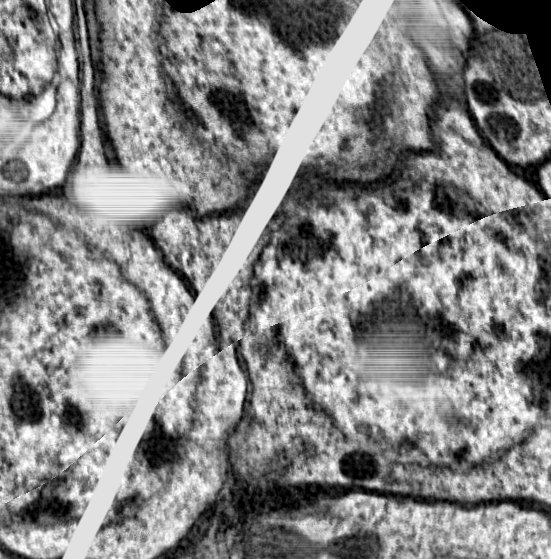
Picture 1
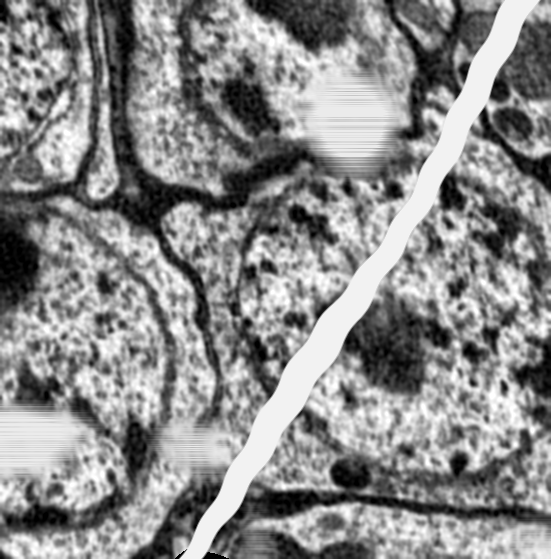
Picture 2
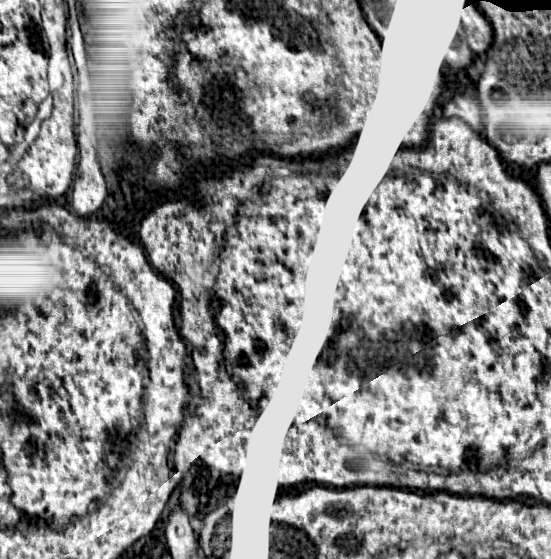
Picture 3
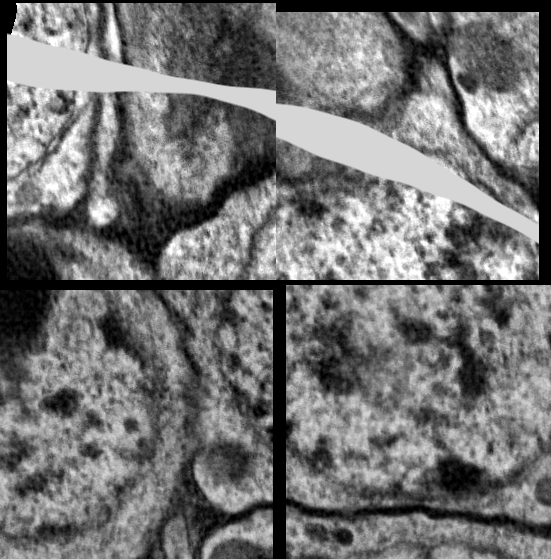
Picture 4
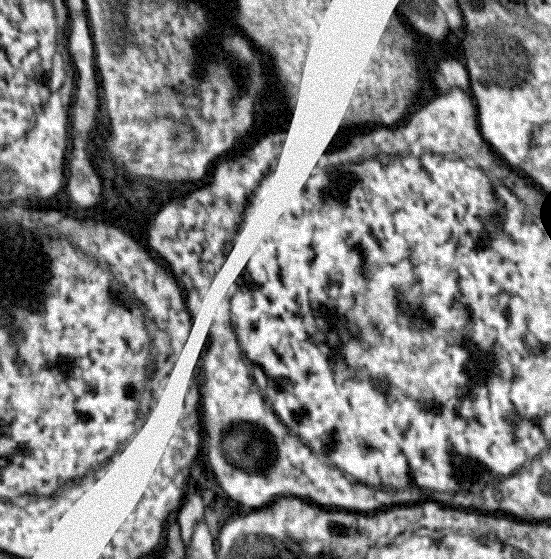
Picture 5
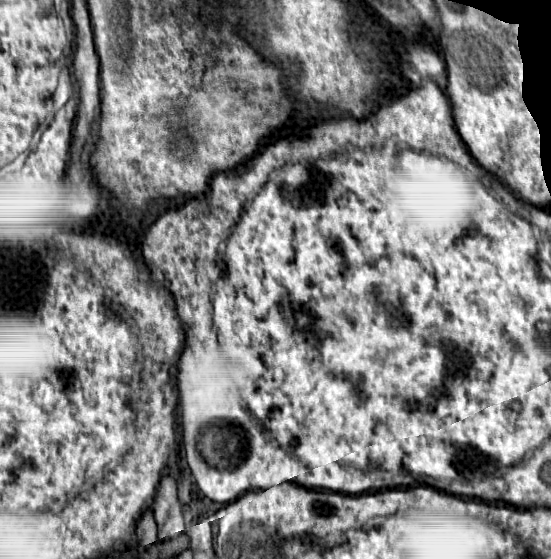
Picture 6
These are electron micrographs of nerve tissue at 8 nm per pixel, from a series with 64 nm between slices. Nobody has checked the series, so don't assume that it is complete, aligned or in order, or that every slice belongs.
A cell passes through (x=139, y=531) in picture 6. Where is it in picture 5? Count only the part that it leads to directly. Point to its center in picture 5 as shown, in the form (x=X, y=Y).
(x=175, y=549)

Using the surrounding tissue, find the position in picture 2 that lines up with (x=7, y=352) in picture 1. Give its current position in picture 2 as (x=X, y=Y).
(x=11, y=343)

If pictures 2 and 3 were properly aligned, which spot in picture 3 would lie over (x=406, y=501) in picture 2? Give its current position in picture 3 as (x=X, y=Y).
(x=414, y=488)

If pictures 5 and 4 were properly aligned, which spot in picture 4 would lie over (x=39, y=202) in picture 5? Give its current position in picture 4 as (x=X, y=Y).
(x=54, y=220)

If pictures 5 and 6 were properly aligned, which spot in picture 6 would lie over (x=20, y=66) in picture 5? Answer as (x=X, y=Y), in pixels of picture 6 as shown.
(x=28, y=82)

